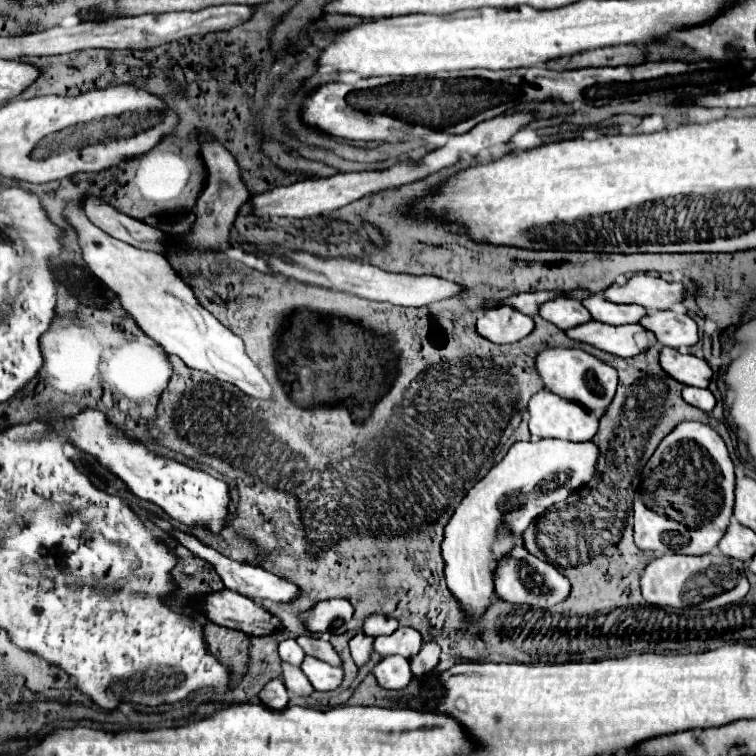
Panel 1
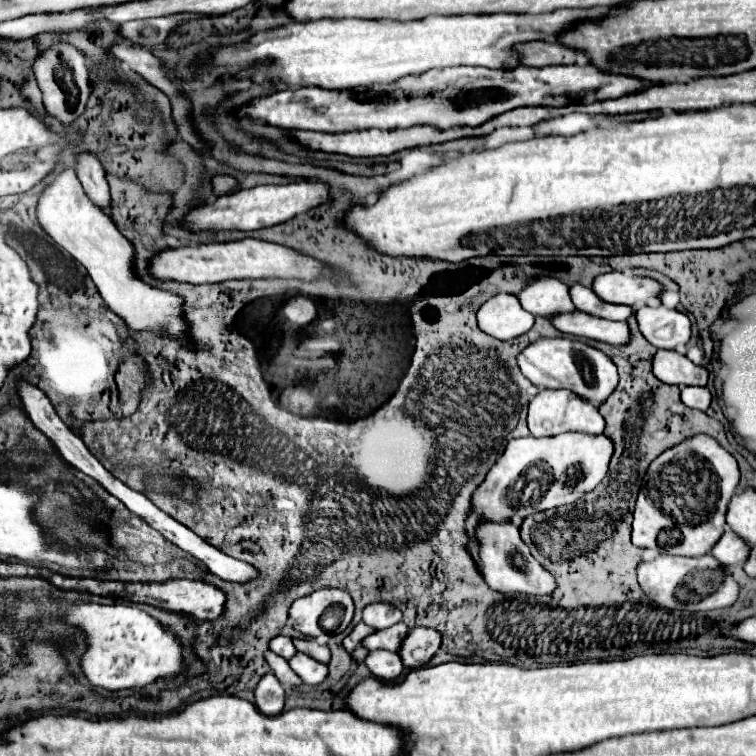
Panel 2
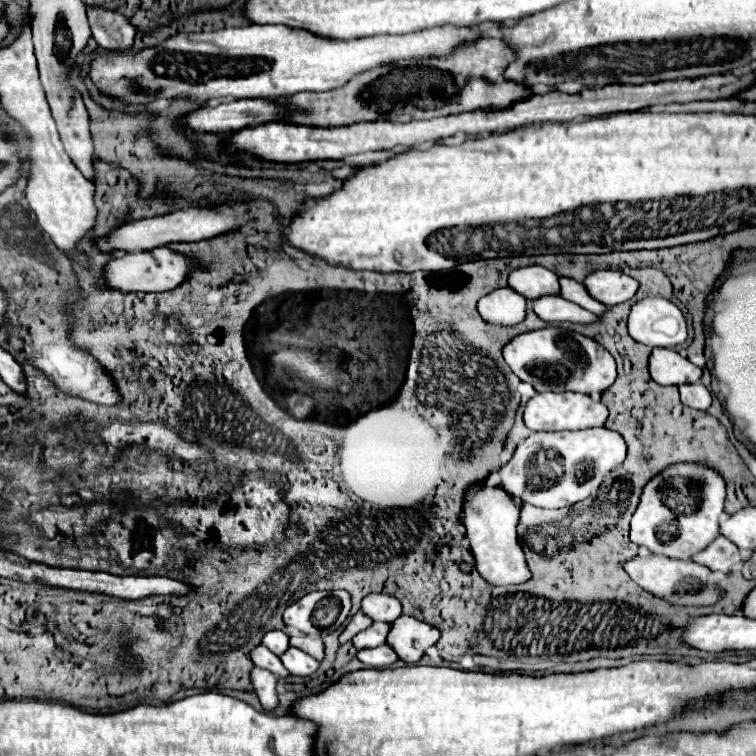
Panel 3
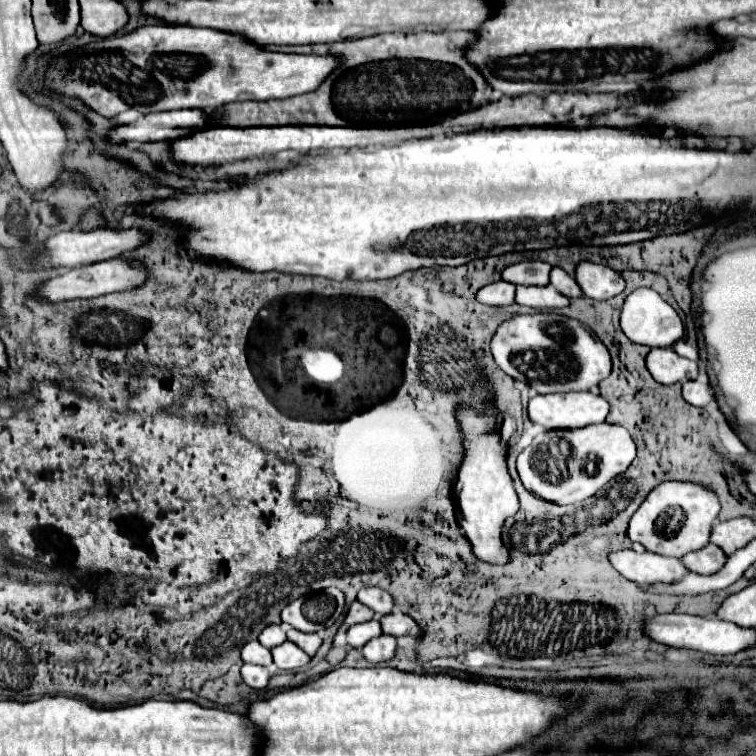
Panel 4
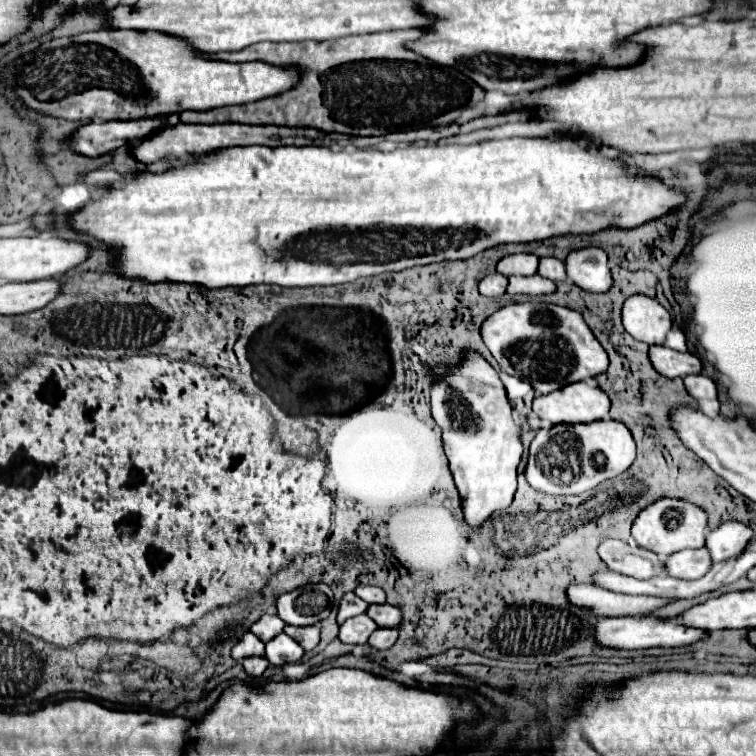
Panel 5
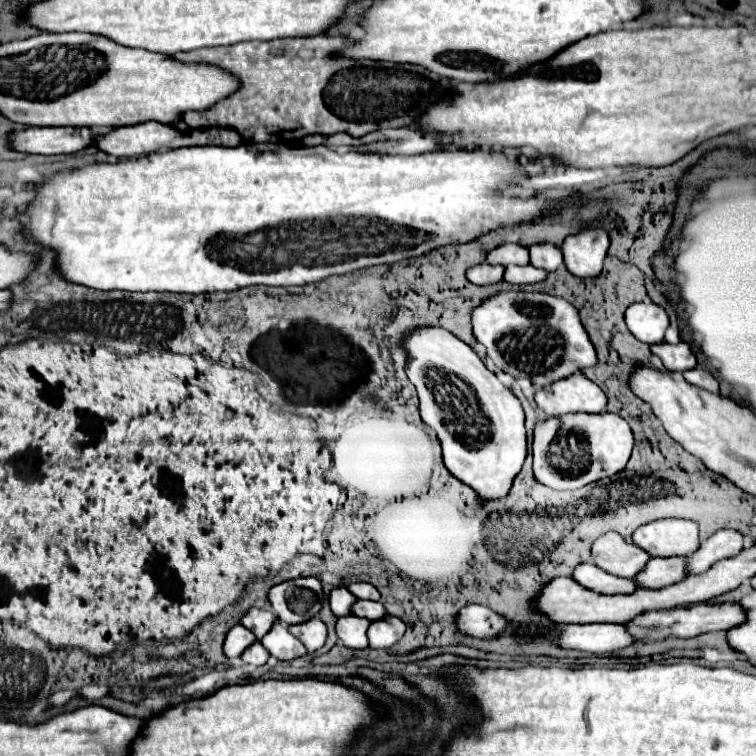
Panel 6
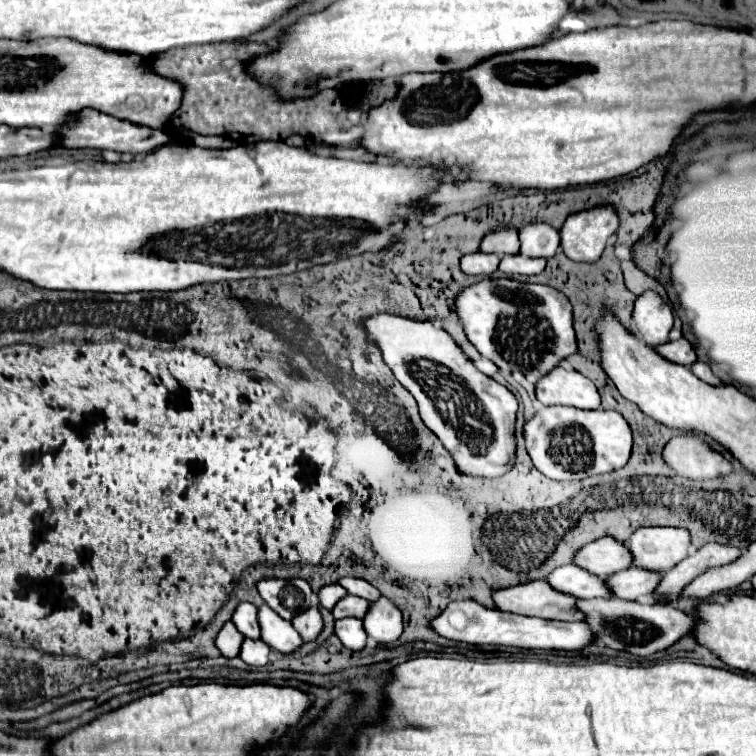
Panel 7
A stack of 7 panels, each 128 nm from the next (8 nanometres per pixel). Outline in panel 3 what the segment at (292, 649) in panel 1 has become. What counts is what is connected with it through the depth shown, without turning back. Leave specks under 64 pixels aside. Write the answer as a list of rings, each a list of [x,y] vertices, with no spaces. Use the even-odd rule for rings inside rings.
[[[270,630],[264,638],[262,638],[262,644],[268,646],[276,656],[284,654],[284,650],[288,650],[288,636],[282,632],[282,630]]]

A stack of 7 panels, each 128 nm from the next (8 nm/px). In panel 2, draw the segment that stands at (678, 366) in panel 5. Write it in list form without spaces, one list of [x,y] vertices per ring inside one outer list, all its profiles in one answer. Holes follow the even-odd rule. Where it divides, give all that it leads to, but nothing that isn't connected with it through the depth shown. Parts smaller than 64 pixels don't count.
[[[658,350],[654,356],[654,376],[664,384],[706,386],[708,370],[692,364],[684,354],[674,350]]]

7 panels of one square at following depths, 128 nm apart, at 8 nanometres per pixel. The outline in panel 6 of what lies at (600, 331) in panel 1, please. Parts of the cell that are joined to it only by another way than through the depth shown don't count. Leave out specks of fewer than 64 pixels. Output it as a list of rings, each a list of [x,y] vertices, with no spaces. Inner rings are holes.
[[[508,264],[506,272],[504,272],[504,280],[510,284],[534,284],[534,282],[542,282],[546,278],[546,270],[542,268],[534,268],[534,266],[516,266],[516,264]]]

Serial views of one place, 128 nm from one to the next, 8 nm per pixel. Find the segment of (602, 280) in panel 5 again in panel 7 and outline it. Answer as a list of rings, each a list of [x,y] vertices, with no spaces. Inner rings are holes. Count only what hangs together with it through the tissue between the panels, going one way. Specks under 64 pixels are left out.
[[[598,206],[570,214],[560,230],[562,250],[570,260],[598,260],[608,238],[618,230],[618,212],[614,206]]]

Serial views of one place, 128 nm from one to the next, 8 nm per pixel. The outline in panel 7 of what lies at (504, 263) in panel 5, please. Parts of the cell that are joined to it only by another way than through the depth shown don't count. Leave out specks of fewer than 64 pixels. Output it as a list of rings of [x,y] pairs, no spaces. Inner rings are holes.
[[[496,228],[492,232],[488,232],[482,238],[480,244],[482,252],[494,252],[498,256],[502,254],[518,254],[520,252],[520,240],[518,240],[518,232],[514,228]]]

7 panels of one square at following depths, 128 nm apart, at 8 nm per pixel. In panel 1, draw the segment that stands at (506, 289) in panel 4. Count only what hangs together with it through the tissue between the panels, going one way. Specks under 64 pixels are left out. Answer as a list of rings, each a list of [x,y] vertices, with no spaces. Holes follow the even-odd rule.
[[[502,304],[488,308],[478,318],[478,334],[492,340],[494,344],[512,344],[522,340],[534,330],[534,320],[520,310]]]

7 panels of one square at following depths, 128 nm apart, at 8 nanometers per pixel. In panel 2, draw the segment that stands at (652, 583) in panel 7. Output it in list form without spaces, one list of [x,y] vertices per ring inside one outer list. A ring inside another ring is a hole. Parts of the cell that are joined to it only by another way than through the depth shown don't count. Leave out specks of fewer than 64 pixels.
[[[728,530],[710,550],[710,554],[722,564],[724,570],[732,568],[734,564],[742,564],[748,558],[748,552],[750,552],[748,544],[744,544],[744,540],[740,540],[738,536],[734,536],[734,532],[728,532]]]

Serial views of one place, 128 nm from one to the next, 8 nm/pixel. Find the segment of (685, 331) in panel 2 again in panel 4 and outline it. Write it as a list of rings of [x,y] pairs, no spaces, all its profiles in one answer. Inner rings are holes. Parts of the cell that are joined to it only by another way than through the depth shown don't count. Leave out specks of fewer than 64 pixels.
[[[636,288],[624,300],[624,308],[622,308],[622,316],[620,316],[620,326],[622,326],[622,330],[626,332],[626,336],[630,340],[646,344],[650,348],[654,348],[654,346],[672,346],[674,342],[678,342],[684,336],[684,326],[682,326],[680,316],[652,288]]]

